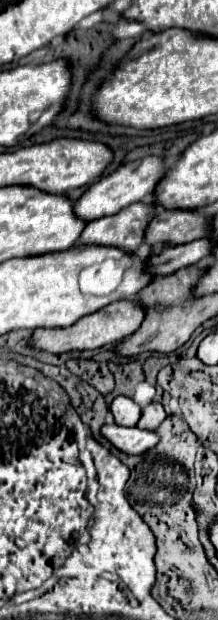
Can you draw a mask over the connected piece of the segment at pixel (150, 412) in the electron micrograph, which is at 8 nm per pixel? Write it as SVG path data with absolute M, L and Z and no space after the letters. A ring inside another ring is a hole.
M154 401L154 403L150 403L148 407L142 409L142 417L140 417L136 427L140 427L140 429L156 429L156 427L160 427L160 423L164 419L166 419L166 411L164 411L162 403Z

